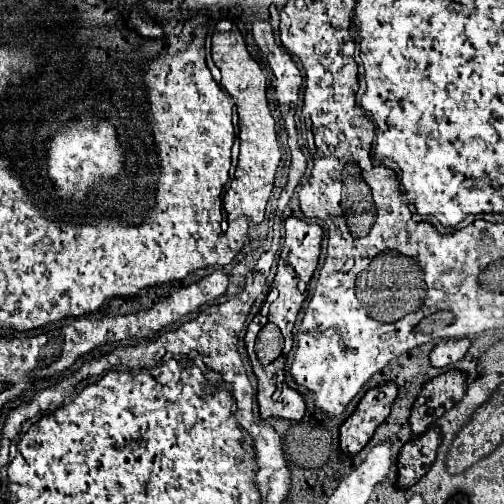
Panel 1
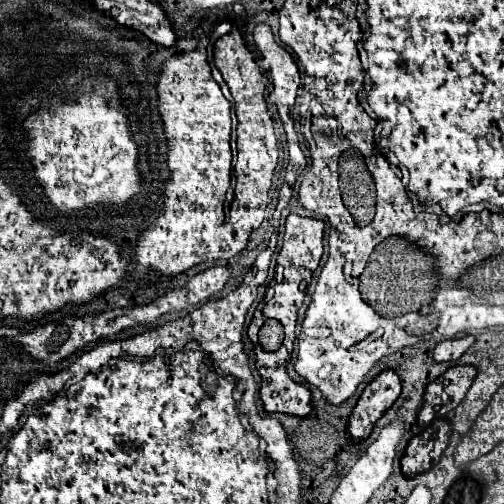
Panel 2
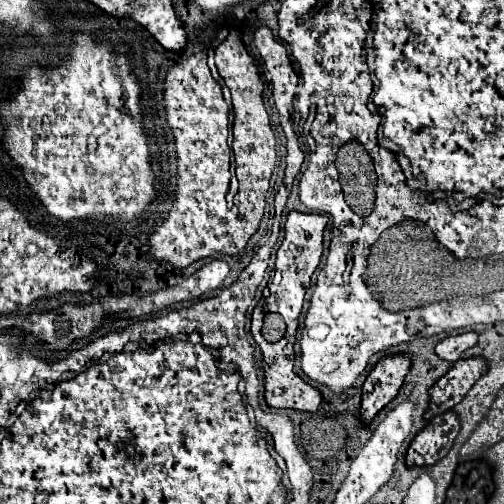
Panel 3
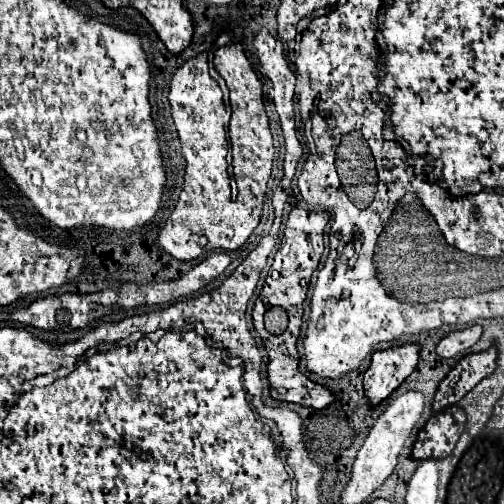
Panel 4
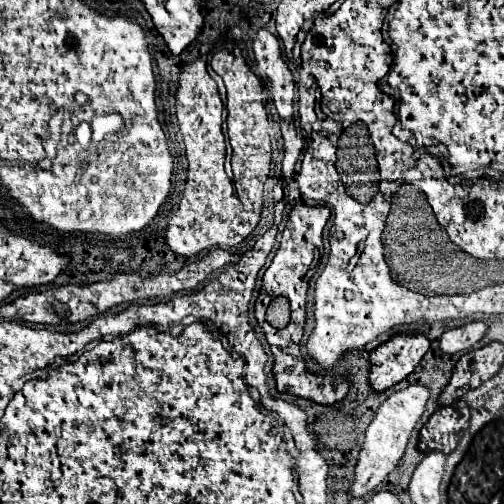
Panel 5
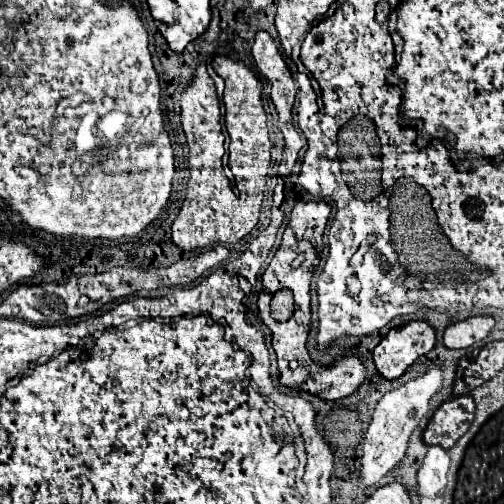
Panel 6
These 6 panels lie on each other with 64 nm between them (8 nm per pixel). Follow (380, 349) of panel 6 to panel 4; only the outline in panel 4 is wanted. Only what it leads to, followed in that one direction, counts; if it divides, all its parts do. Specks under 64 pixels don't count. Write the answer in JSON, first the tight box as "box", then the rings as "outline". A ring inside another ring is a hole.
{"box":[364,344,420,406],"outline":[[[416,344],[394,346],[372,354],[372,364],[364,372],[364,394],[370,406],[386,400],[416,368],[420,348]]]}

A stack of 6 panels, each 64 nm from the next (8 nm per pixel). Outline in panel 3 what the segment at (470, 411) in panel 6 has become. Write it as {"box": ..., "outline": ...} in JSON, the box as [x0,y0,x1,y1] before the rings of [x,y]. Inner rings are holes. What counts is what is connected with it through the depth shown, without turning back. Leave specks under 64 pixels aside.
{"box":[406,412,460,466],"outline":[[[454,412],[434,416],[410,442],[406,452],[406,466],[432,466],[448,454],[454,438],[460,432],[460,422]]]}

